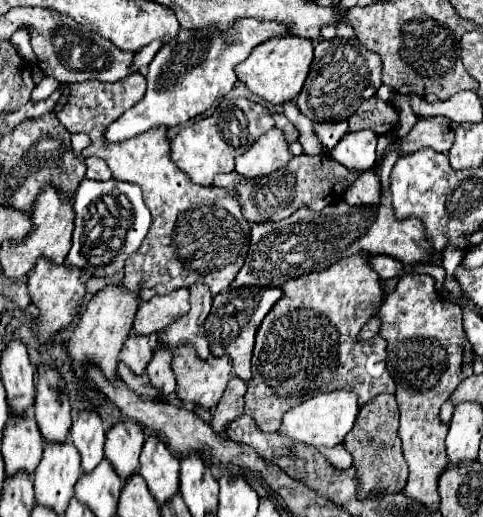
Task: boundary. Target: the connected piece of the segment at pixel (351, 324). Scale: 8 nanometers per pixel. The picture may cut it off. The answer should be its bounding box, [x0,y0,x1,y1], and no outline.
[245,252,395,432]

